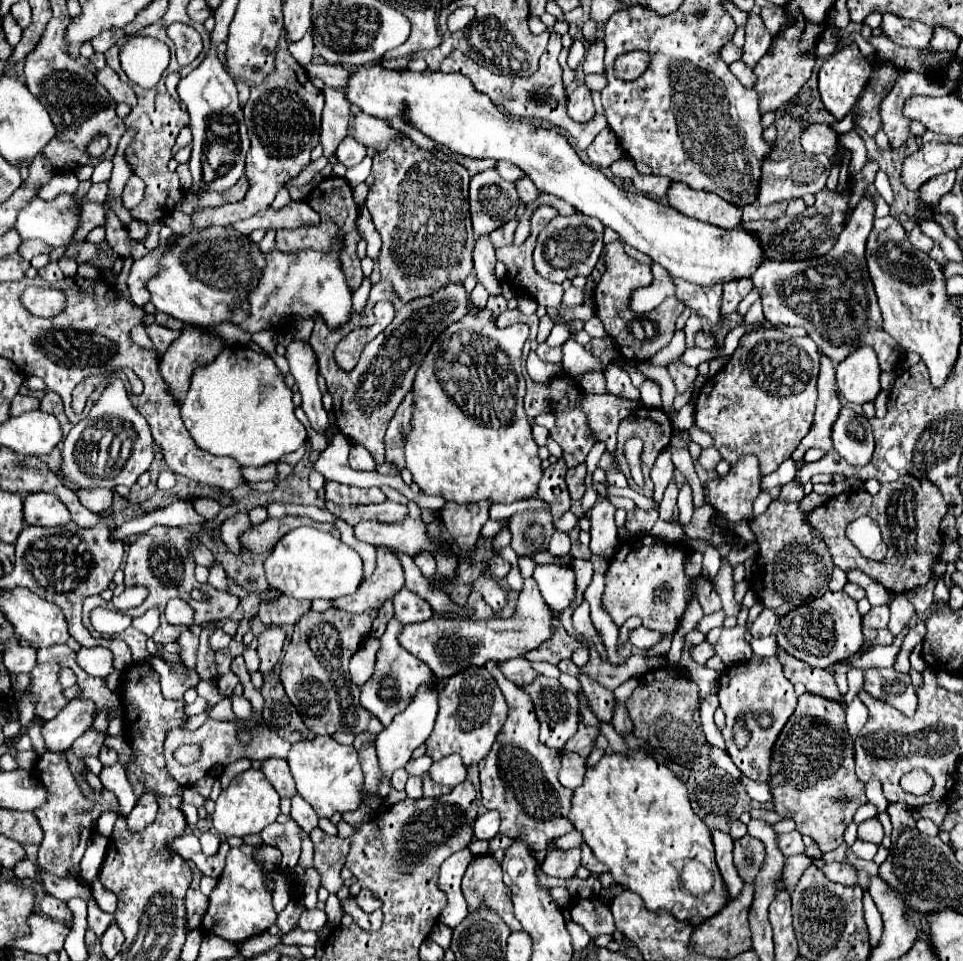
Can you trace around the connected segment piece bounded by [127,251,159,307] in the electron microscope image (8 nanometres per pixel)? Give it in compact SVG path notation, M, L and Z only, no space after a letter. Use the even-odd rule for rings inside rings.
M151 251L149 255L145 255L139 261L133 261L131 273L127 277L127 287L129 287L129 295L131 295L131 303L137 307L143 307L149 301L145 283L151 277L151 273L155 271L155 259L159 259L159 251Z

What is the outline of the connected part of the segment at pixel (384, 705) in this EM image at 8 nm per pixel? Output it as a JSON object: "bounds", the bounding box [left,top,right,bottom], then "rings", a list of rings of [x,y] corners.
{"bounds":[361,617,435,727],"rings":[[[395,617],[389,619],[387,629],[385,629],[385,633],[381,637],[381,649],[377,653],[375,673],[361,687],[361,705],[367,711],[371,711],[385,727],[393,721],[393,717],[399,711],[403,711],[411,703],[411,699],[417,695],[417,689],[421,685],[431,685],[431,679],[435,679],[431,669],[423,661],[411,657],[407,651],[403,651],[403,647],[399,647],[397,637],[399,637],[401,629],[403,629],[403,625]]]}

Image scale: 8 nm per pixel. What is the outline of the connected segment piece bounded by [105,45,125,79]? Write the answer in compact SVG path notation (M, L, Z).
M113 45L113 47L105 53L105 59L107 59L107 65L109 65L115 73L119 73L119 77L125 79L123 71L121 71L121 67L119 67L119 47L121 47L121 45Z

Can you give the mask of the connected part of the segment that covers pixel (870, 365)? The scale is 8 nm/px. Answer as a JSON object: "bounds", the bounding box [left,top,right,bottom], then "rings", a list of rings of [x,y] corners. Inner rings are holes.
{"bounds":[835,345,881,405],"rings":[[[867,345],[857,347],[851,355],[847,355],[847,359],[843,359],[835,367],[835,371],[837,389],[851,403],[863,405],[865,401],[873,401],[881,391],[881,369],[877,363],[877,355]]]}

